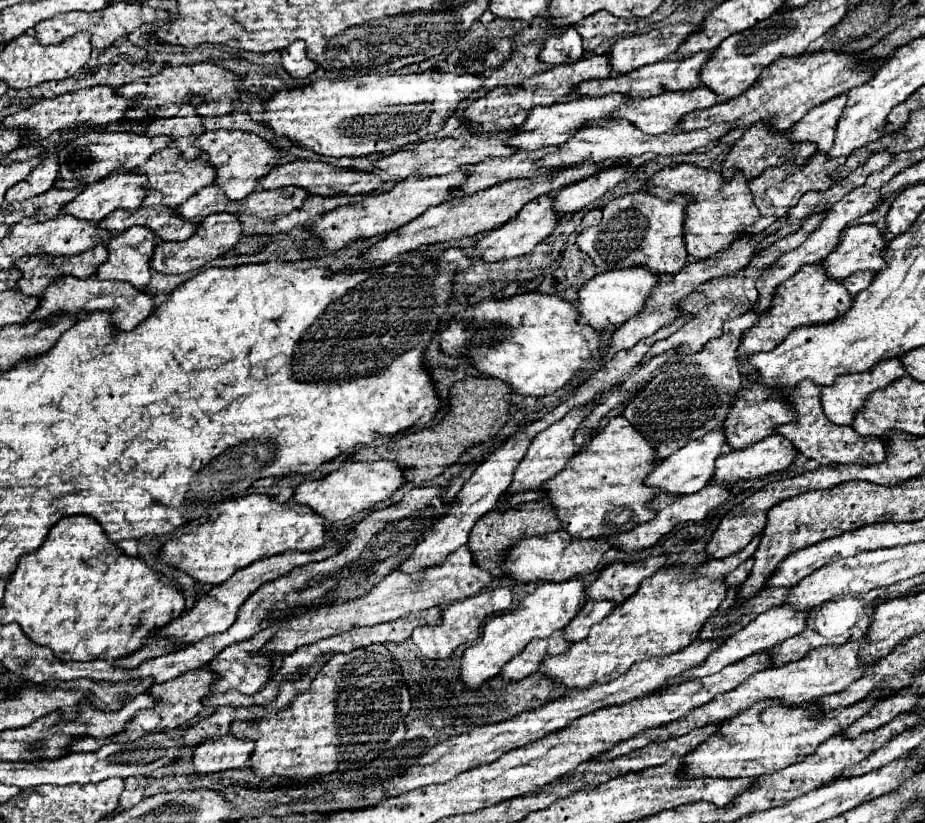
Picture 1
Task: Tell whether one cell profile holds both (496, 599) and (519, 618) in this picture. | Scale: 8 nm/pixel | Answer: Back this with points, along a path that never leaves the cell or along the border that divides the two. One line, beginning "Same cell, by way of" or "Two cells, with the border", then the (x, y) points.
Two cells, with the border (470, 645), (481, 637), (484, 624), (491, 616), (503, 614), (503, 612), (510, 611), (513, 607)

